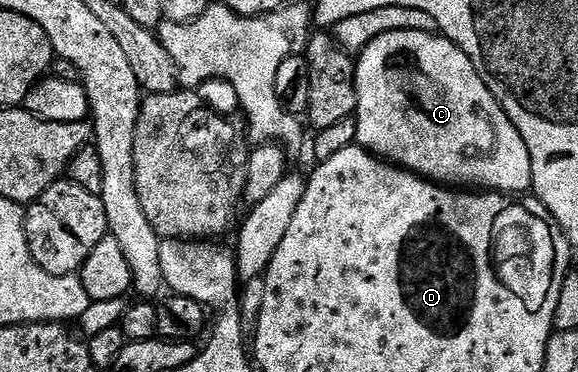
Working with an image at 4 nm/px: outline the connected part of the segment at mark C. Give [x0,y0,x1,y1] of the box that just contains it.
[355,31,533,196]

